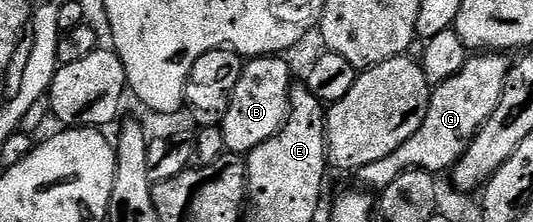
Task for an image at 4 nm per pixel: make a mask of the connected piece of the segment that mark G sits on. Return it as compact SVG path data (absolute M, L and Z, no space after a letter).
M498 51L479 52L477 55L471 56L464 63L464 67L460 67L460 71L456 75L452 75L452 79L433 86L428 103L428 115L424 115L424 123L416 131L416 135L412 135L412 139L404 139L404 143L400 147L396 147L396 151L392 151L392 155L384 155L384 159L376 159L376 163L368 163L363 169L357 170L356 177L362 184L359 186L370 191L383 191L406 170L422 170L433 175L440 175L445 169L446 172L453 170L454 164L462 158L464 151L474 140L478 128L490 118L492 111L496 111L496 107L500 103L502 92L506 86L506 76L509 75L512 64L511 58L506 57L509 56Z

